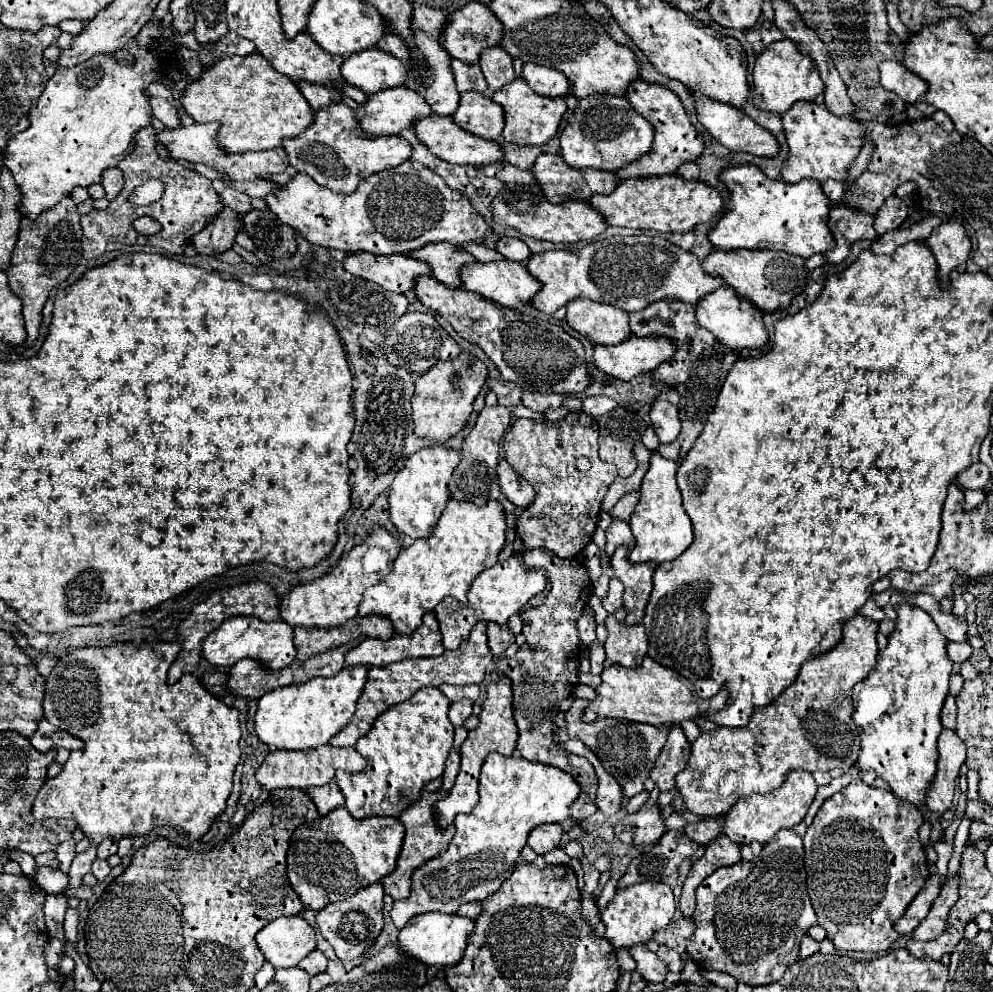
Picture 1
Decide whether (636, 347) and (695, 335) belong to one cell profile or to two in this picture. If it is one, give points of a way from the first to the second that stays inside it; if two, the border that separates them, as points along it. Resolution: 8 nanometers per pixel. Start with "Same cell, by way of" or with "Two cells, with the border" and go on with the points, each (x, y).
Two cells, with the border (633, 335), (640, 338), (667, 338), (674, 345), (674, 356), (666, 360), (666, 363), (660, 364), (651, 373)

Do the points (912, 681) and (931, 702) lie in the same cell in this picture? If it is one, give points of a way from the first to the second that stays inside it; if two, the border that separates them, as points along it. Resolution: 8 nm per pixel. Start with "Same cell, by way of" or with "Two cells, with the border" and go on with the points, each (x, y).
Same cell, by way of (921, 694)

